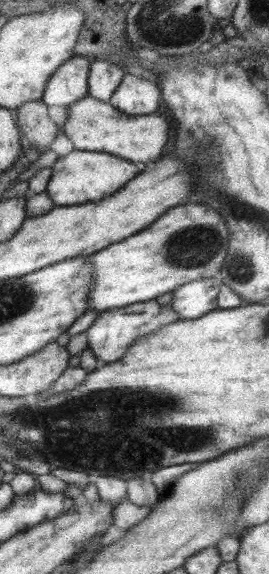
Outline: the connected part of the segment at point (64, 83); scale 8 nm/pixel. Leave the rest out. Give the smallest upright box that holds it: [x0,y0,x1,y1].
[44,55,93,108]

